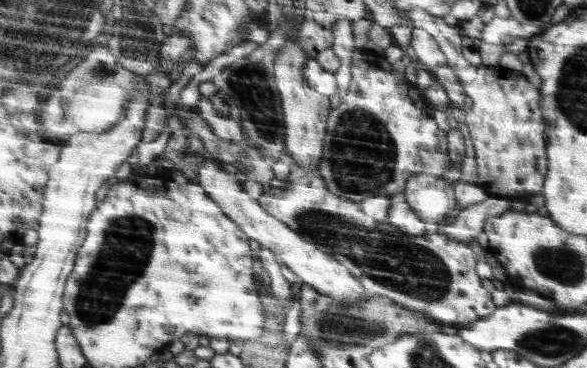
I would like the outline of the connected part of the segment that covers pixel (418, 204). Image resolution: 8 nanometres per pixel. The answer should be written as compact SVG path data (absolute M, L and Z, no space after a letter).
M427 173L413 174L407 178L405 194L407 203L425 222L441 222L455 209L453 187L442 177Z

